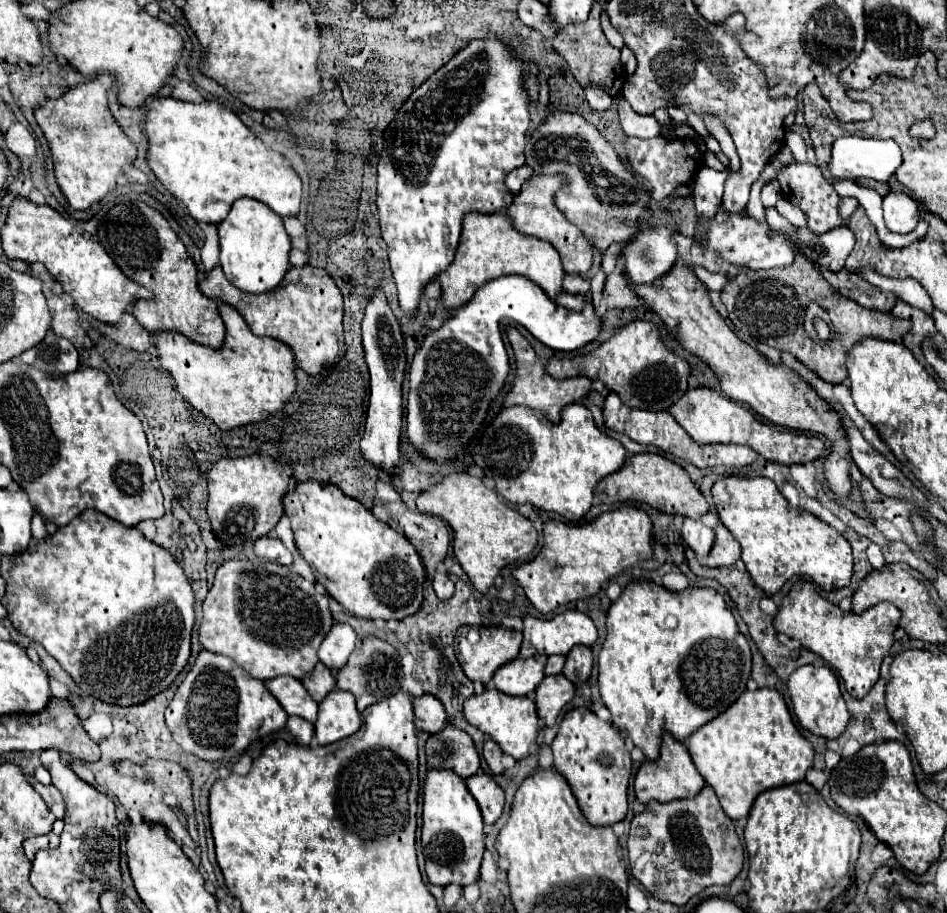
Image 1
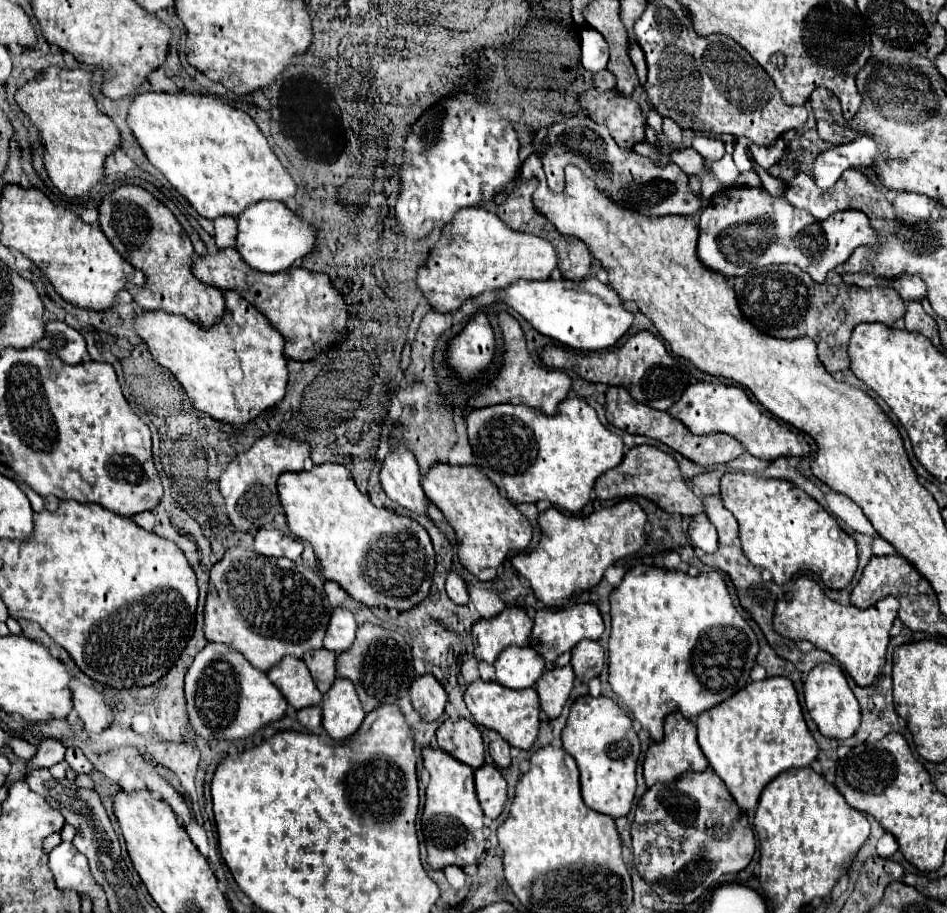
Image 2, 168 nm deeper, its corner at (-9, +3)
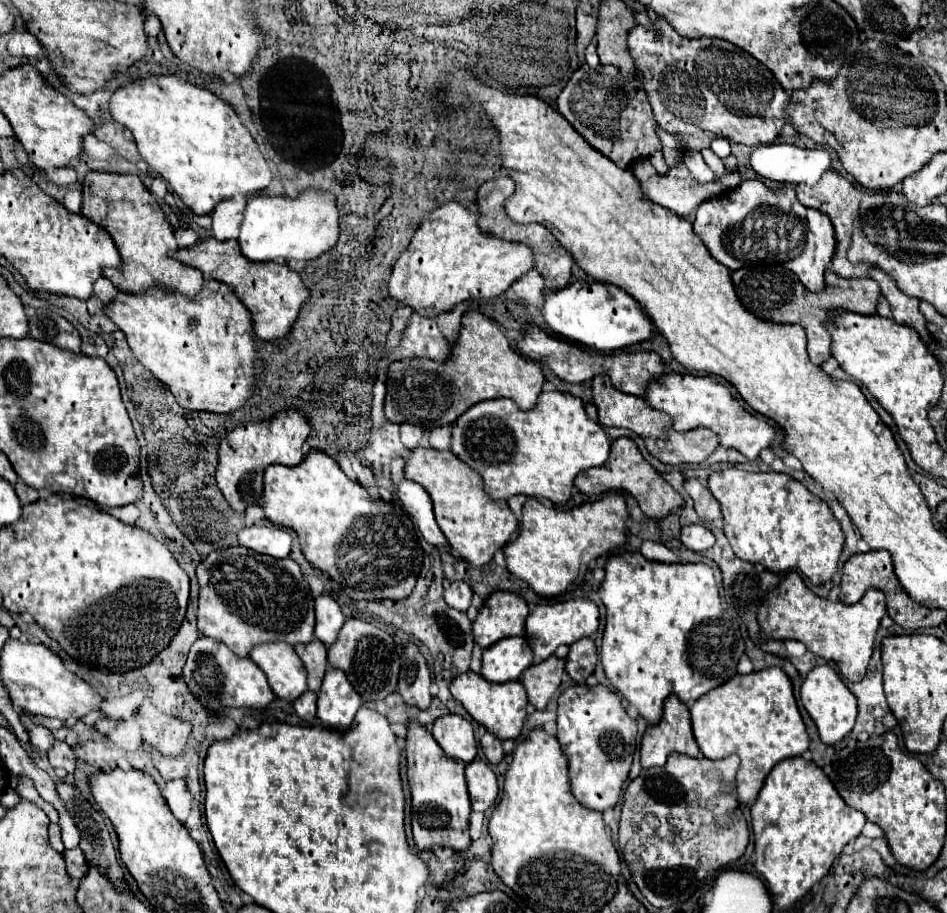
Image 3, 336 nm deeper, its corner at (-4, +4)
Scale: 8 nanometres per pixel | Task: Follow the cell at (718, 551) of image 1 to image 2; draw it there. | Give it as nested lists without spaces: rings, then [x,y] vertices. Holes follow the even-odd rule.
[[[705,497],[703,499],[705,507],[707,507],[707,517],[711,519],[711,523],[717,527],[719,533],[719,545],[729,545],[729,543],[737,543],[739,537],[739,525],[735,521],[735,517],[723,507],[719,497]]]

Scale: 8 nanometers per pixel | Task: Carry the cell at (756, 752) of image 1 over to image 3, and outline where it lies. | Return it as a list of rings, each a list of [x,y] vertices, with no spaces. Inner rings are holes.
[[[764,668],[746,676],[736,674],[716,690],[704,694],[704,698],[698,698],[690,714],[694,738],[706,758],[718,760],[730,754],[740,758],[736,786],[742,804],[756,800],[764,778],[780,760],[800,756],[810,744],[790,678],[782,668]]]

